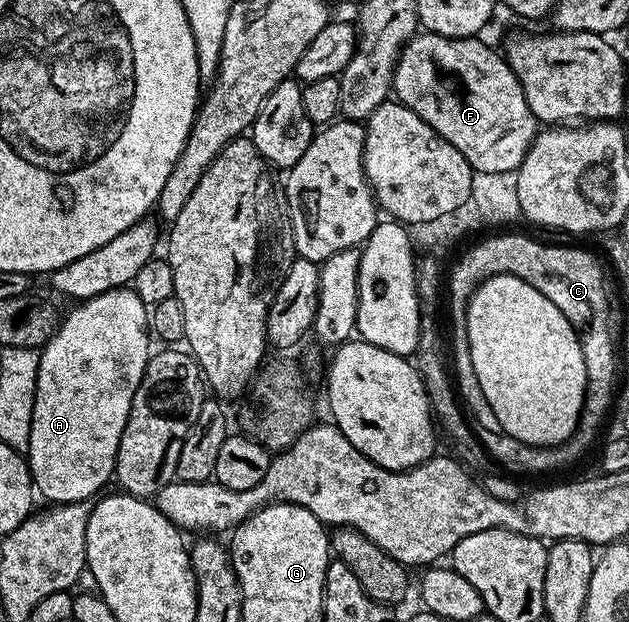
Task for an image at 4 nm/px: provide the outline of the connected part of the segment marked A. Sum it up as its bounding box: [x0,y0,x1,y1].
[27,288,151,504]

